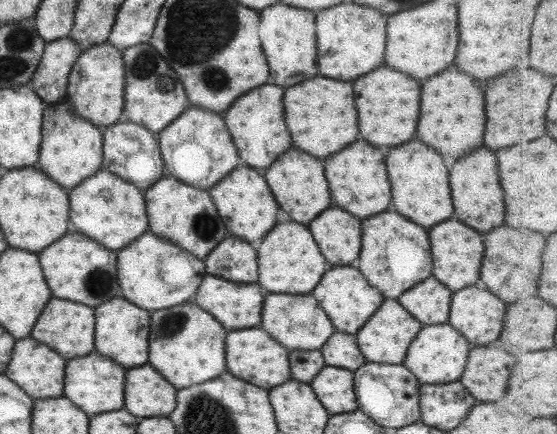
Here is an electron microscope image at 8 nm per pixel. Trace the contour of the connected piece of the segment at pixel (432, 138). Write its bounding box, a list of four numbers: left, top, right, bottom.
[417,66,485,160]

